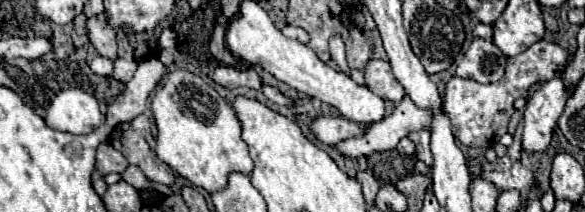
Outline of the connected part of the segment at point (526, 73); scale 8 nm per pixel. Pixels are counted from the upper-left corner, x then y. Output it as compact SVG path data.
M539 40L525 52L509 58L509 62L517 62L517 70L507 70L505 78L499 82L479 84L473 80L453 76L445 84L441 110L447 114L453 136L461 144L475 146L475 148L495 146L499 142L499 138L507 132L507 124L513 114L513 102L521 96L527 96L527 92L533 84L547 82L549 78L553 78L553 74L557 74L557 70L563 70L565 64L569 62L569 52L565 48L561 48L557 42Z

